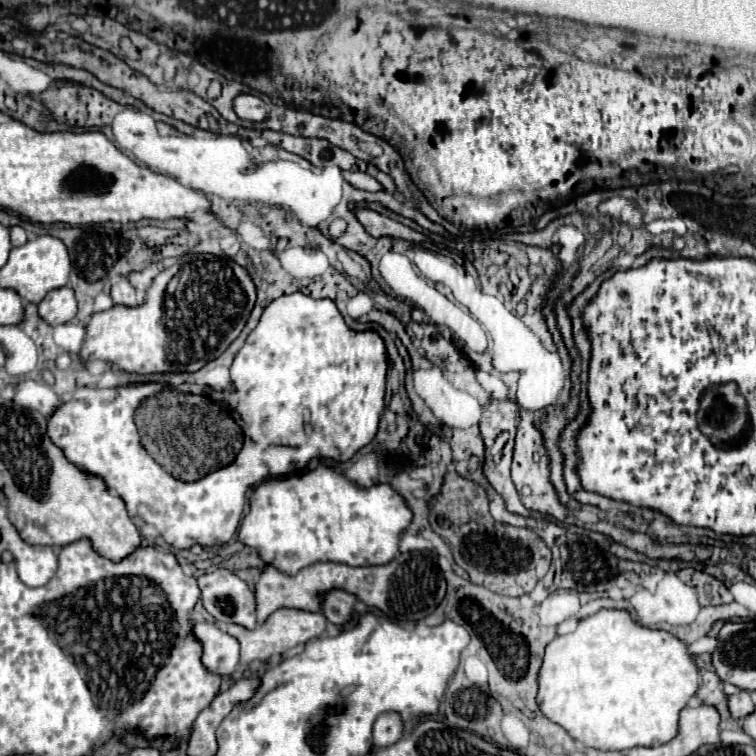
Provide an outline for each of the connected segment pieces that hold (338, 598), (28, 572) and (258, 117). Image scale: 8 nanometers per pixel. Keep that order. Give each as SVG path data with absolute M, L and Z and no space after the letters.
M330 591L330 593L324 595L322 613L328 617L328 621L332 621L336 625L346 625L352 619L356 601L358 599L352 593L346 593L346 591Z
M22 541L22 571L18 571L20 579L28 587L46 585L56 573L58 557L52 547L34 547Z
M240 93L234 99L234 111L244 121L264 121L266 119L266 103L252 93Z

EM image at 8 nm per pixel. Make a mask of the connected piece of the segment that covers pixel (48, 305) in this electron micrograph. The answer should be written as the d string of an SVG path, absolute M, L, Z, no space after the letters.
M60 287L50 291L38 305L40 317L50 325L60 325L72 321L76 317L76 297L72 287Z

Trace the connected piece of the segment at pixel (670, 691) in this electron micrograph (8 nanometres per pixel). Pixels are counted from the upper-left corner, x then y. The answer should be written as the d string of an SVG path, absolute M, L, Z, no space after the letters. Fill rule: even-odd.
M600 609L580 621L578 629L552 639L546 647L538 675L540 711L586 747L602 751L624 751L632 747L656 747L678 735L680 711L696 695L700 669L688 645L668 631L638 625L624 609Z

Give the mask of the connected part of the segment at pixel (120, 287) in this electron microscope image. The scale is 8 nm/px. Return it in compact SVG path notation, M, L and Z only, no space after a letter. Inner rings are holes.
M120 277L114 285L112 285L112 299L118 305L128 305L134 307L136 303L136 289L132 287L132 283L128 281L128 277Z

